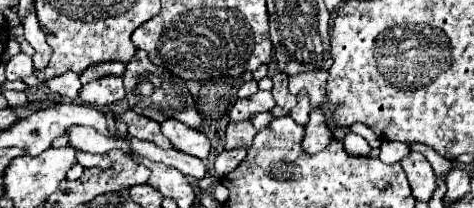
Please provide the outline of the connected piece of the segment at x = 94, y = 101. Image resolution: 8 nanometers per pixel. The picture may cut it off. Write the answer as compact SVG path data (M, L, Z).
M102 77L98 81L92 81L88 85L84 85L78 93L78 99L82 103L88 103L92 107L106 107L112 105L120 99L124 99L124 85L122 85L122 77Z

